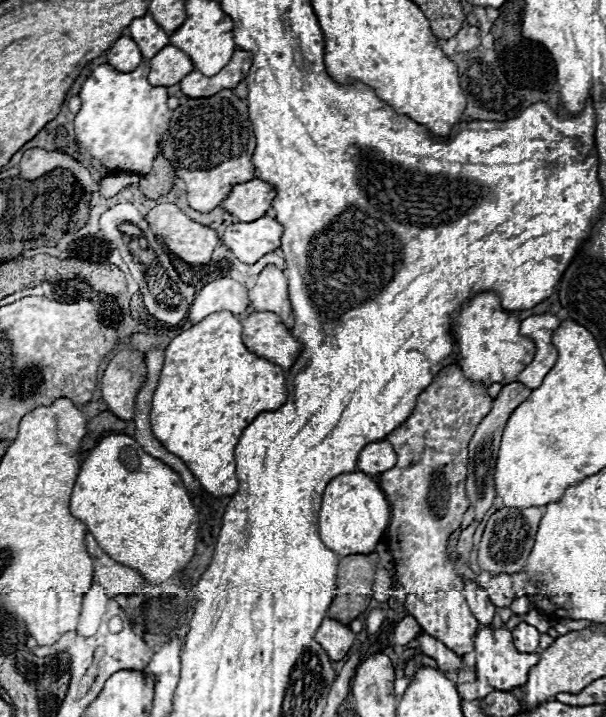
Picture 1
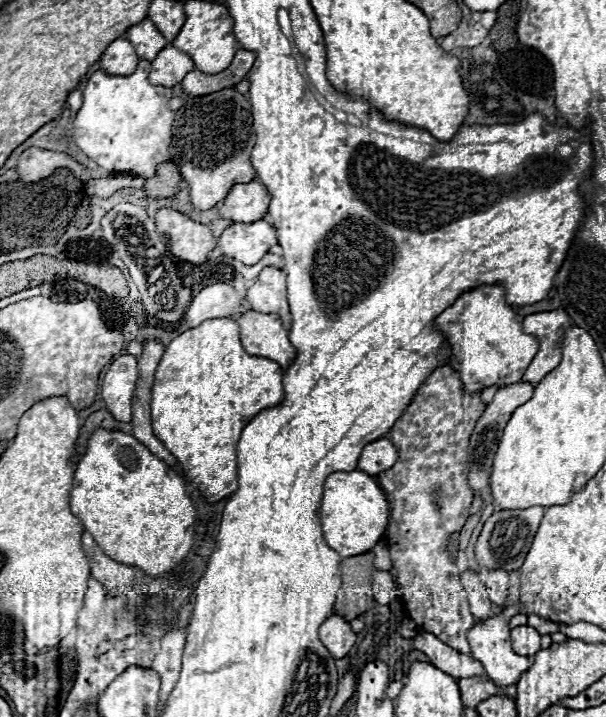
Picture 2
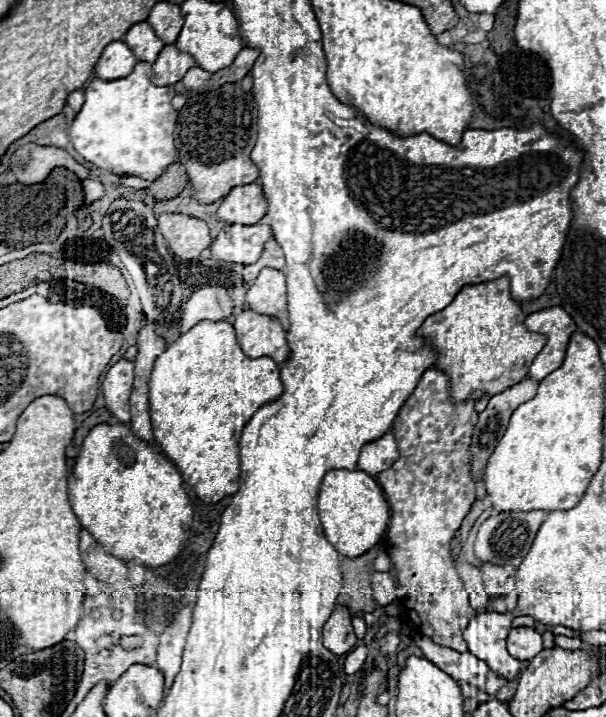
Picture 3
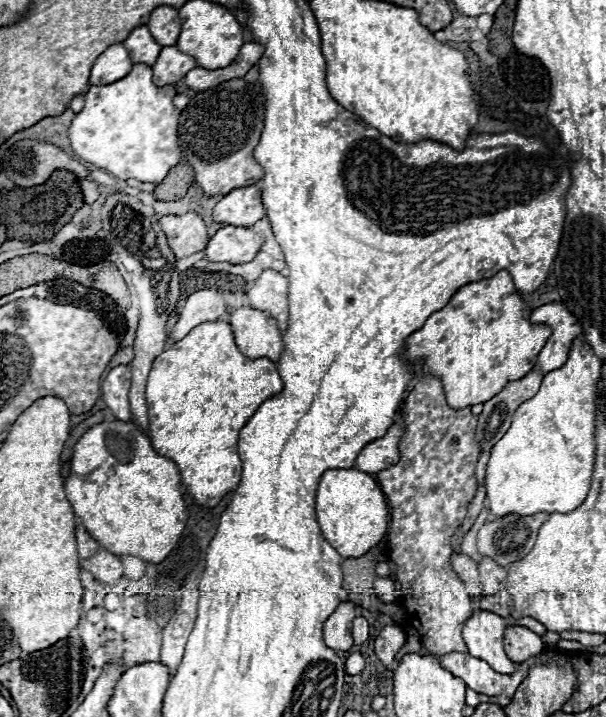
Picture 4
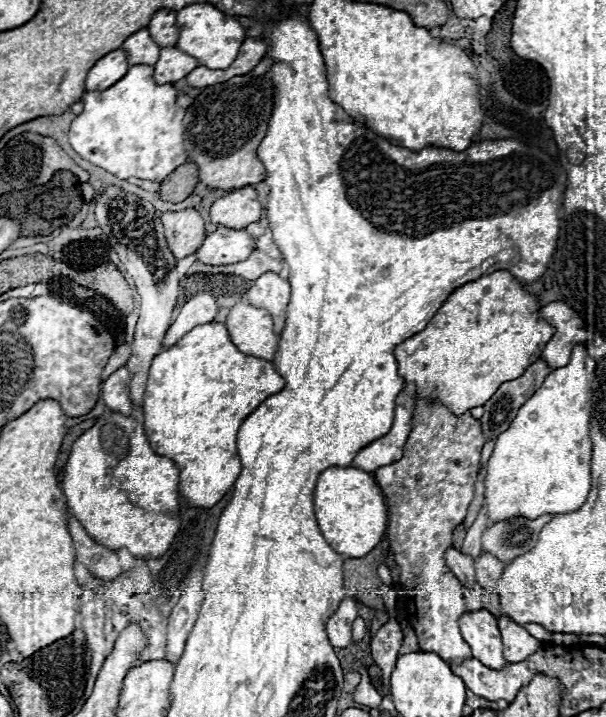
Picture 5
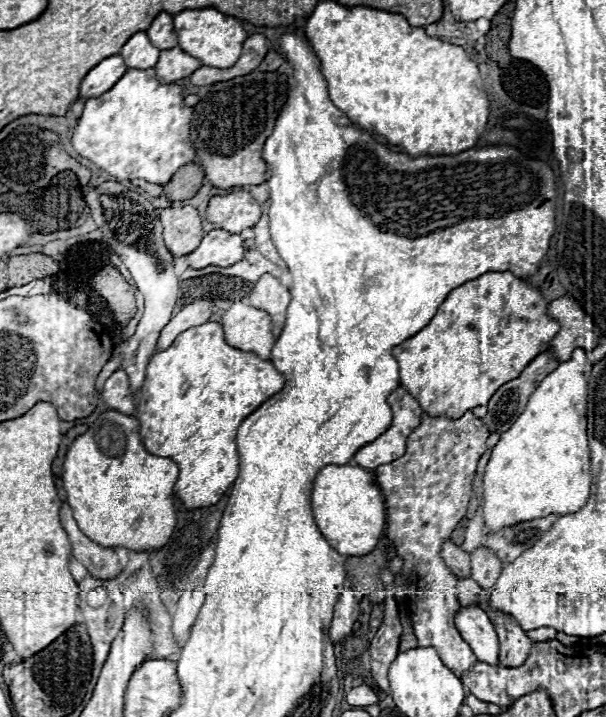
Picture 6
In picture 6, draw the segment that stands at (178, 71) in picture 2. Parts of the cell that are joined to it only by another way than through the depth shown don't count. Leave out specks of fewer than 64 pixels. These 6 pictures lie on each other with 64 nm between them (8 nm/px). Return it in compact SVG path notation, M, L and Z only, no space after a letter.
M178 46L170 50L162 50L160 58L156 62L156 76L160 84L172 84L176 80L188 78L190 72L198 70L202 64L198 58L182 52Z

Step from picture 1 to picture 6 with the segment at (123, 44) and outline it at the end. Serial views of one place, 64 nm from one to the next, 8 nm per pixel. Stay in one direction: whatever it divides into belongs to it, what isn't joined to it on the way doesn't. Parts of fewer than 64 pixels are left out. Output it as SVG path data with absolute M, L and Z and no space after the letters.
M120 54L116 56L110 56L106 60L102 60L98 66L94 66L88 76L82 80L80 84L80 98L82 100L88 100L88 98L94 98L94 96L102 96L104 92L108 92L116 82L118 82L118 76L122 76L122 72L126 72L126 64L122 60Z

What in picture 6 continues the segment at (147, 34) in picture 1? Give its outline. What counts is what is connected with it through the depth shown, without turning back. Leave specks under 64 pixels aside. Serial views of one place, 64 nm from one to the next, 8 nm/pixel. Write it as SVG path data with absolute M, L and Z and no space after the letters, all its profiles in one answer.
M136 32L134 36L130 36L130 40L122 46L120 56L124 58L128 68L138 68L138 70L146 70L146 68L154 68L154 64L158 62L158 48L150 44L146 32Z

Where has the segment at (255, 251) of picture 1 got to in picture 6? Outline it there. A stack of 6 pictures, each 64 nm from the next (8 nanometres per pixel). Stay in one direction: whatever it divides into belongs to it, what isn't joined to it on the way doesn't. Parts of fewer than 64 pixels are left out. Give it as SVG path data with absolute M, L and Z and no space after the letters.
M226 230L208 232L200 246L186 256L188 266L194 270L202 270L206 266L222 266L228 268L244 258L244 240L238 234L228 234Z

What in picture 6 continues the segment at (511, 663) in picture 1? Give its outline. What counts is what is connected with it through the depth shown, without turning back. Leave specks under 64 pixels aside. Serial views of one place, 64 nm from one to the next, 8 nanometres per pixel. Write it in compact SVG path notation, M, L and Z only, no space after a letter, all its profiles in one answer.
M478 606L460 608L454 616L454 626L470 644L476 658L486 664L498 664L498 636L490 618Z

